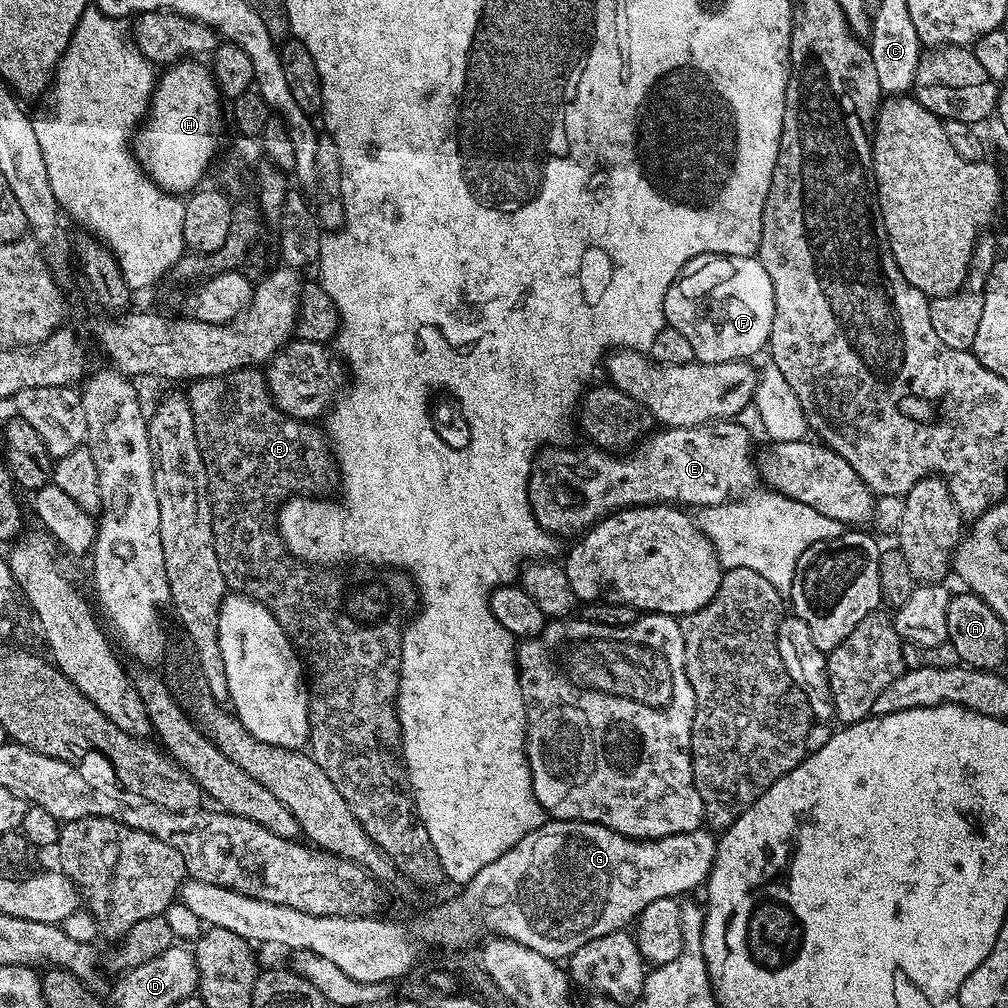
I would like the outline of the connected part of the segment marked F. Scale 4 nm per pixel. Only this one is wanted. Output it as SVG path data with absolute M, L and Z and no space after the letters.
M705 254L688 260L680 276L666 290L664 319L667 327L679 330L694 346L696 360L702 364L717 364L731 360L748 360L755 352L765 351L774 322L774 286L770 274L756 256L718 256Z

